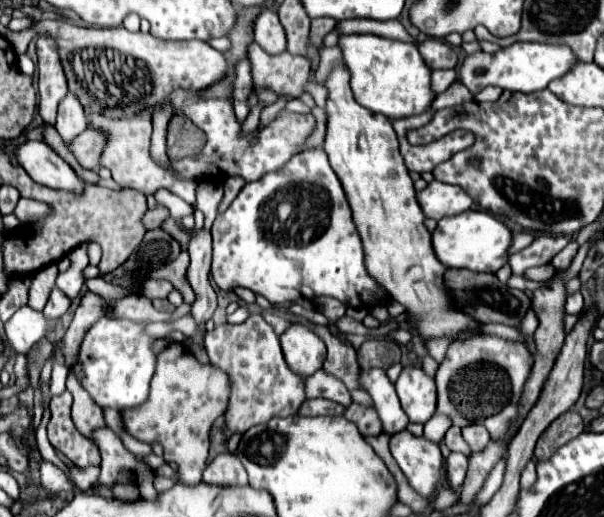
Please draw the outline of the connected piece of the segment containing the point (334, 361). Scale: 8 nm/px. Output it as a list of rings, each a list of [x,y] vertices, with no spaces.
[[[313,326],[313,330],[317,334],[321,334],[321,340],[327,346],[327,358],[325,358],[323,370],[341,378],[349,390],[359,388],[359,384],[357,384],[359,362],[357,362],[355,348],[349,342],[335,338],[325,326]]]

